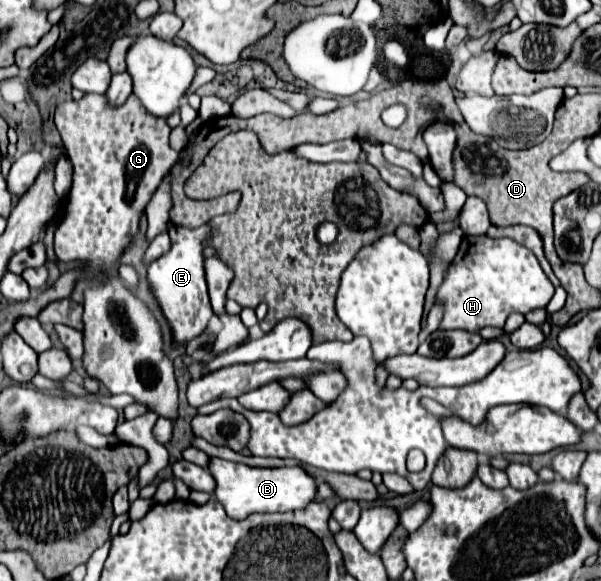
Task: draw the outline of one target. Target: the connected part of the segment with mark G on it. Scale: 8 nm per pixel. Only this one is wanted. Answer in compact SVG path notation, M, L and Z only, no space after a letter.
M88 93L80 101L66 101L56 107L56 127L62 135L68 159L72 157L74 183L68 195L68 211L64 201L62 219L54 233L54 253L64 263L76 263L82 271L94 275L96 285L84 291L84 369L90 377L108 387L112 395L128 393L160 417L176 419L178 387L174 379L174 363L164 353L164 339L158 319L150 307L140 301L118 277L120 257L128 251L132 237L138 235L140 217L150 199L160 187L162 179L170 173L172 165L180 161L180 153L170 147L170 127L166 119L150 115L136 95L130 95L124 105L108 105L106 95Z

